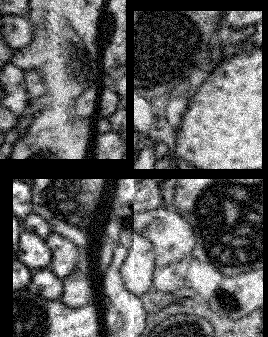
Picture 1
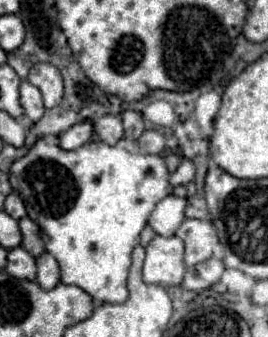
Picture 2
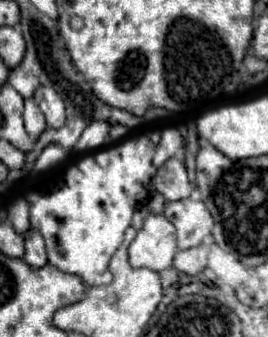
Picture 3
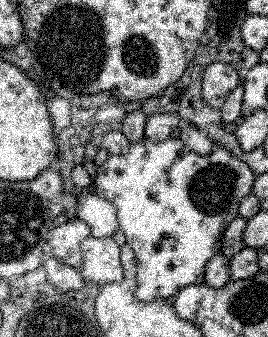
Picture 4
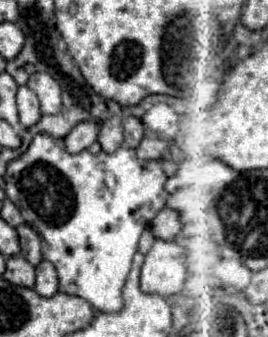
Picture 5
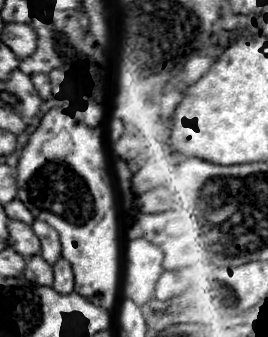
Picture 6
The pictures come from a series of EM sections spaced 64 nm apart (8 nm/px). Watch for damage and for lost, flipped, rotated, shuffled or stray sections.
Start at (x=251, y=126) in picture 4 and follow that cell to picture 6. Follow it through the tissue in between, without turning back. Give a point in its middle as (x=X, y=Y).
(x=4, y=118)

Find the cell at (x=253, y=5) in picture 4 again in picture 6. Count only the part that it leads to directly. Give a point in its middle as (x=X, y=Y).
(x=17, y=10)

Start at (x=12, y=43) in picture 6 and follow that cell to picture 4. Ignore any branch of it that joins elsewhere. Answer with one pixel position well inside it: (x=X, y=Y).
(x=256, y=31)

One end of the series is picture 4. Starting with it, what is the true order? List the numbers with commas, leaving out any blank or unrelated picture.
4, 2, 5, 3, 1, 6

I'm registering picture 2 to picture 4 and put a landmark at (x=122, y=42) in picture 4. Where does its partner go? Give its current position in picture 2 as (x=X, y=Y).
(x=145, y=42)

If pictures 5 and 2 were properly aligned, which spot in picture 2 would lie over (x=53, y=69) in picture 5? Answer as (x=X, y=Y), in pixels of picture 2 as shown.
(x=52, y=62)

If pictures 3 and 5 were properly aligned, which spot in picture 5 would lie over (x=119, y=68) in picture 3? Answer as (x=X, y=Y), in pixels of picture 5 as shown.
(x=113, y=55)

